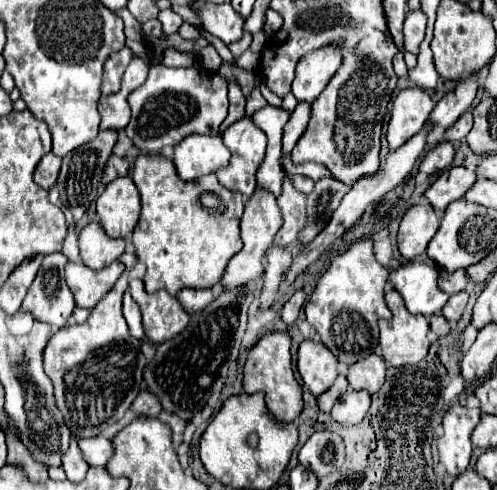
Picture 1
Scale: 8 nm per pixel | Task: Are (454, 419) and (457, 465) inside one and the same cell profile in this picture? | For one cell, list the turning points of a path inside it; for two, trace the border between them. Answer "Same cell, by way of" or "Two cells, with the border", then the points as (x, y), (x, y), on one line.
Same cell, by way of (454, 446), (462, 457)

